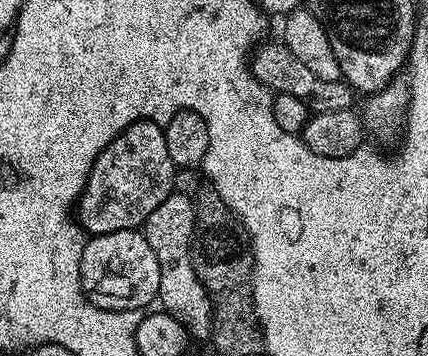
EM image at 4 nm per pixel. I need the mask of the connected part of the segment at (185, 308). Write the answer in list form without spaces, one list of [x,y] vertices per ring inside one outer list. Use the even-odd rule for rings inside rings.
[[[175,191],[148,215],[144,232],[148,239],[148,247],[152,247],[156,255],[156,263],[160,263],[160,287],[157,300],[162,301],[161,308],[170,313],[185,325],[191,334],[209,338],[214,332],[214,312],[212,301],[206,288],[194,270],[190,258],[190,245],[194,242],[194,201],[186,193]]]

